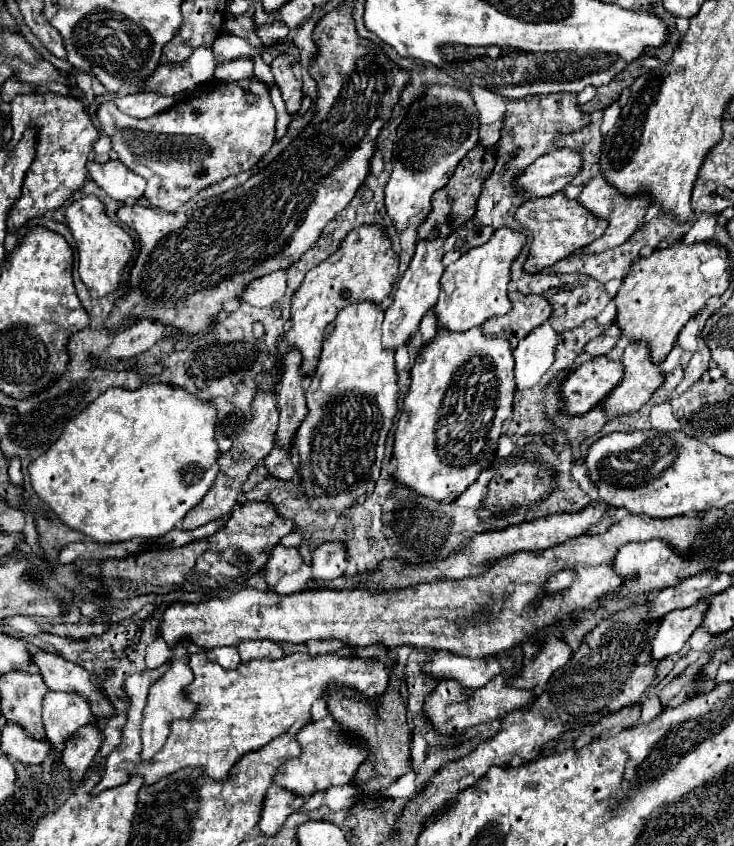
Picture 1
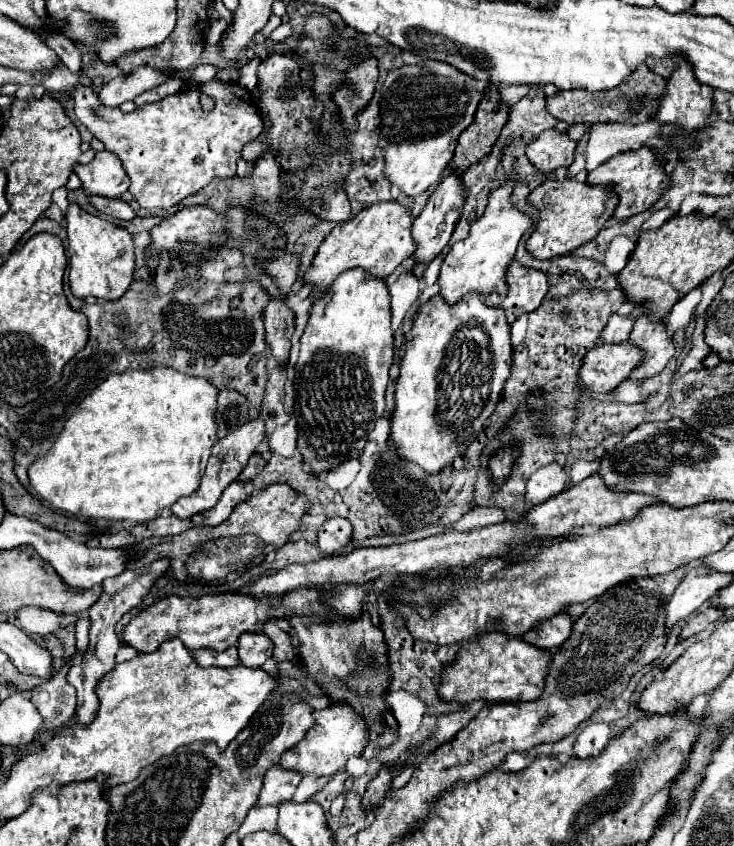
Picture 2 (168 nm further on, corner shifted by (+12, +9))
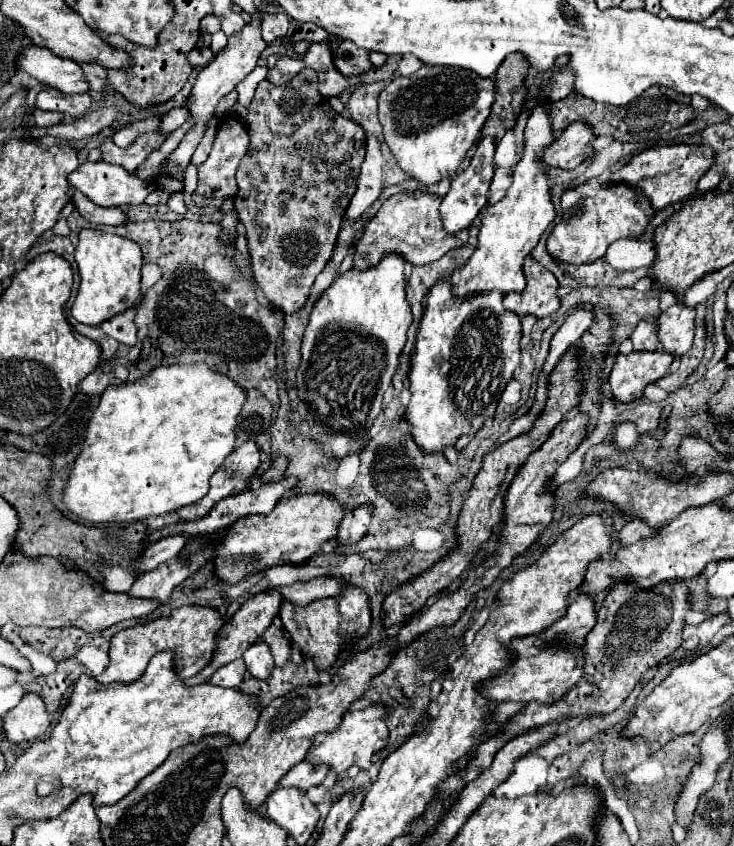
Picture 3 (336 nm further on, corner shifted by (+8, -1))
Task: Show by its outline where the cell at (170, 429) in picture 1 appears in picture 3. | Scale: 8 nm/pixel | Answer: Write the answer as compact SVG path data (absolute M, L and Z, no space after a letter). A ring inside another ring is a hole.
M195 363L195 365L161 365L151 369L149 375L137 379L135 383L123 383L123 385L111 385L107 387L107 391L103 391L101 399L99 399L99 407L95 409L91 421L89 421L89 429L87 429L87 437L81 445L81 453L71 469L63 499L67 509L81 521L81 523L89 523L89 525L97 525L97 523L125 523L125 521L143 521L151 515L165 515L169 511L177 511L179 507L191 505L195 501L199 501L201 497L207 495L209 491L209 479L211 475L223 465L225 457L235 449L235 427L237 427L237 415L243 409L243 403L247 399L247 391L237 385L233 379L229 379L227 375L221 375L217 371L211 371L205 363Z

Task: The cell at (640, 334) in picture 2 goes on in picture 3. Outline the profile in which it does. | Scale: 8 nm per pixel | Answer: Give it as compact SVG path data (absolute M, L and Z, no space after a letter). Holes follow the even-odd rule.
M675 303L657 319L659 333L659 351L667 351L673 355L683 355L693 345L695 335L695 309L683 303Z

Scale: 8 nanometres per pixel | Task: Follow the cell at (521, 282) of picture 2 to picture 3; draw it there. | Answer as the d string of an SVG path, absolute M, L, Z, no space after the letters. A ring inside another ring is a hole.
M529 257L523 265L527 287L521 293L507 293L505 295L505 307L515 311L519 317L523 315L535 315L535 317L547 317L555 313L561 307L561 299L557 295L557 279L551 271L547 271L539 261Z

